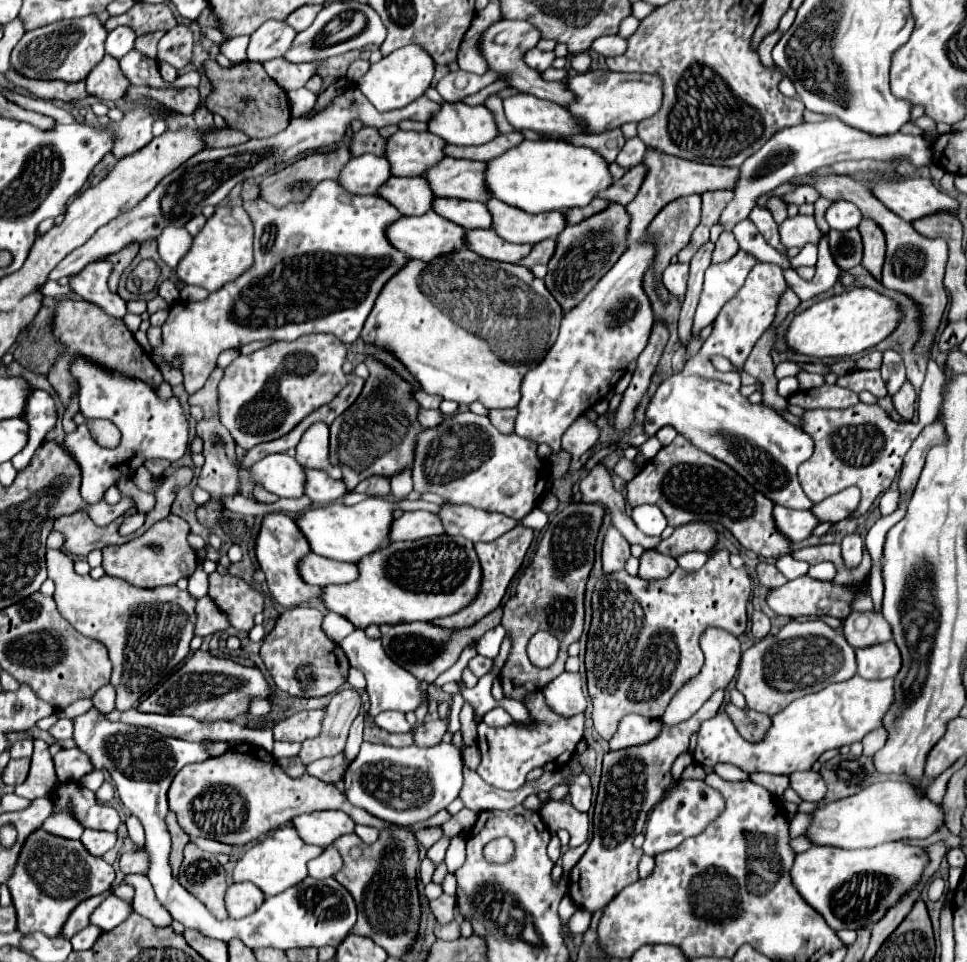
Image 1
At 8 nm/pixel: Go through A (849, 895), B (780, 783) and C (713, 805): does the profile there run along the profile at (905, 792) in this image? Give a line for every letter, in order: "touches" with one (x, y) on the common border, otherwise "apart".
A: touches (856, 848)
B: apart
C: apart

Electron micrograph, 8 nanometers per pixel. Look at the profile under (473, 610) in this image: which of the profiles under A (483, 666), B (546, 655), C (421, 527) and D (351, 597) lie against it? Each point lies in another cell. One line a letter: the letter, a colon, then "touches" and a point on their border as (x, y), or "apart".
A: apart
B: apart
C: apart
D: touches (476, 593)

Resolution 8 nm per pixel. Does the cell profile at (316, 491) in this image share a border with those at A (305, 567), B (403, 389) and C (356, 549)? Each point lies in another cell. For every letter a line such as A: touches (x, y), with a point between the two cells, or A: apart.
A: apart
B: touches (344, 484)
C: touches (327, 504)

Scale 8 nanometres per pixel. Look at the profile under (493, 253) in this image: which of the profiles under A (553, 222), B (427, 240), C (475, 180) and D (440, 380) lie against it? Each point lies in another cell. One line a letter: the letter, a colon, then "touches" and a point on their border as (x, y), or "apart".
A: touches (508, 241)
B: touches (463, 239)
C: apart
D: touches (489, 258)

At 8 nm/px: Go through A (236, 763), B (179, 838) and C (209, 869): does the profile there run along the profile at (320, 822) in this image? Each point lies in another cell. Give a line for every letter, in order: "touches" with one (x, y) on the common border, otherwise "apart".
A: touches (325, 810)
B: apart
C: apart

